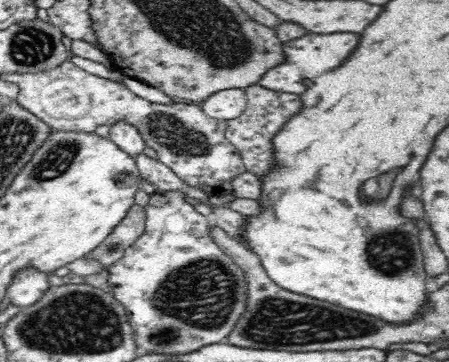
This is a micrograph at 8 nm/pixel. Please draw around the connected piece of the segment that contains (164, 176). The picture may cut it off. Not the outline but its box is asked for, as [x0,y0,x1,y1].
[134,153,209,203]

